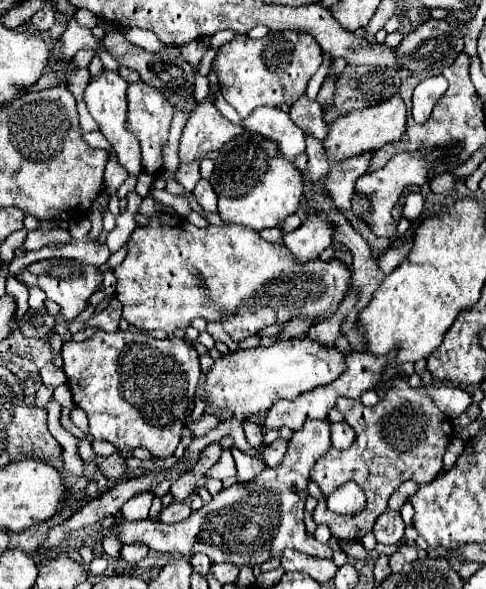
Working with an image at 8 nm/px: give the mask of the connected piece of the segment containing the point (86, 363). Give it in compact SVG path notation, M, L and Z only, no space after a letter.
M99 328L91 338L83 342L63 342L63 360L63 370L67 374L73 402L81 410L85 410L89 418L89 432L93 434L93 438L111 442L119 452L143 446L157 458L173 456L181 438L181 430L191 416L193 398L201 376L199 354L193 346L189 346L181 338L157 340L149 334L137 334L131 330L105 332Z

